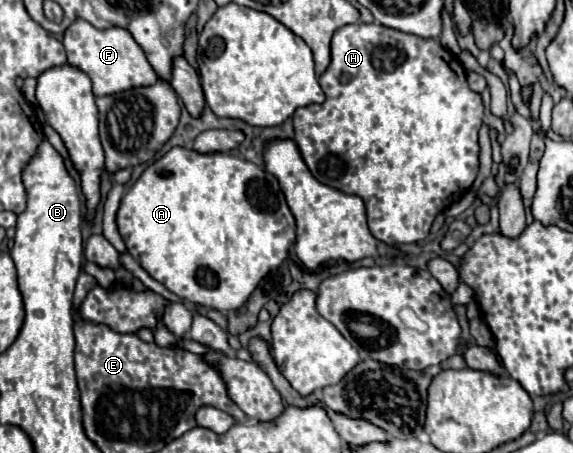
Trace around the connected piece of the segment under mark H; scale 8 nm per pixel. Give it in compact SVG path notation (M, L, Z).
M352 23L344 25L334 33L332 39L332 61L330 67L324 71L320 77L320 87L326 93L326 101L322 105L308 105L304 109L296 109L294 113L294 131L296 131L296 145L302 153L304 163L308 165L310 173L324 185L330 185L338 191L352 193L362 197L366 205L366 215L368 215L368 227L372 235L388 245L400 245L400 243L416 243L422 241L430 233L430 225L438 213L442 213L452 201L462 197L470 185L474 183L478 175L478 157L480 157L480 145L478 145L478 129L482 127L482 117L484 117L484 105L482 97L474 91L470 91L466 83L466 71L460 65L458 57L446 51L438 41L424 41L420 37L412 37L388 27L382 27L378 23Z

